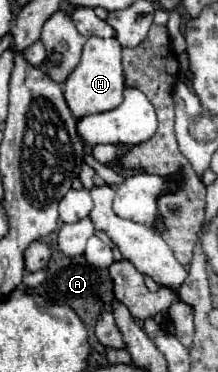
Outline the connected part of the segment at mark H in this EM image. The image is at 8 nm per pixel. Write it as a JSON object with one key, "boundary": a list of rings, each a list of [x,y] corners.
{"boundary":[[[91,36],[81,54],[81,62],[73,68],[73,72],[67,76],[63,92],[65,100],[77,120],[89,114],[99,114],[117,108],[123,102],[123,88],[125,88],[125,78],[123,78],[123,66],[121,66],[121,50],[123,46],[119,44],[117,38],[97,38]]]}

